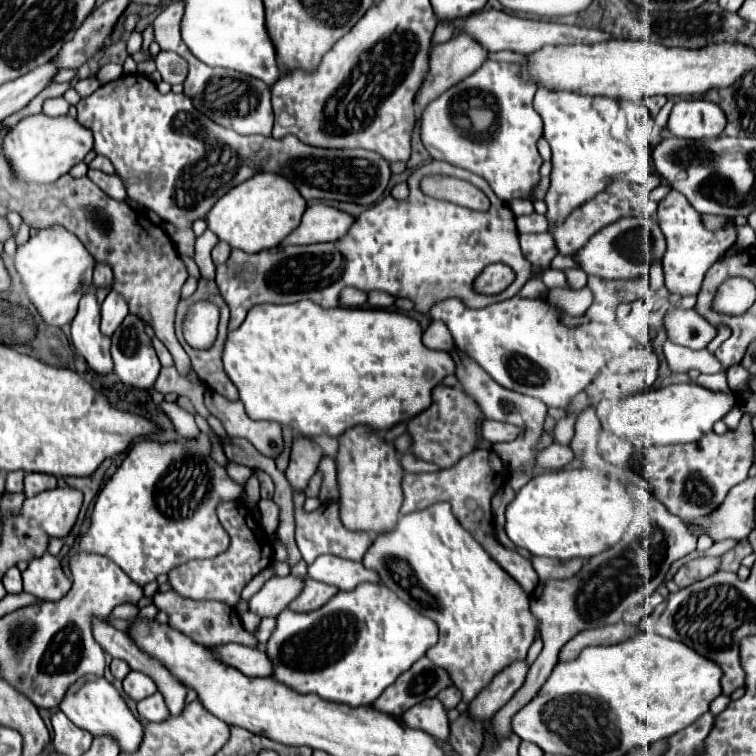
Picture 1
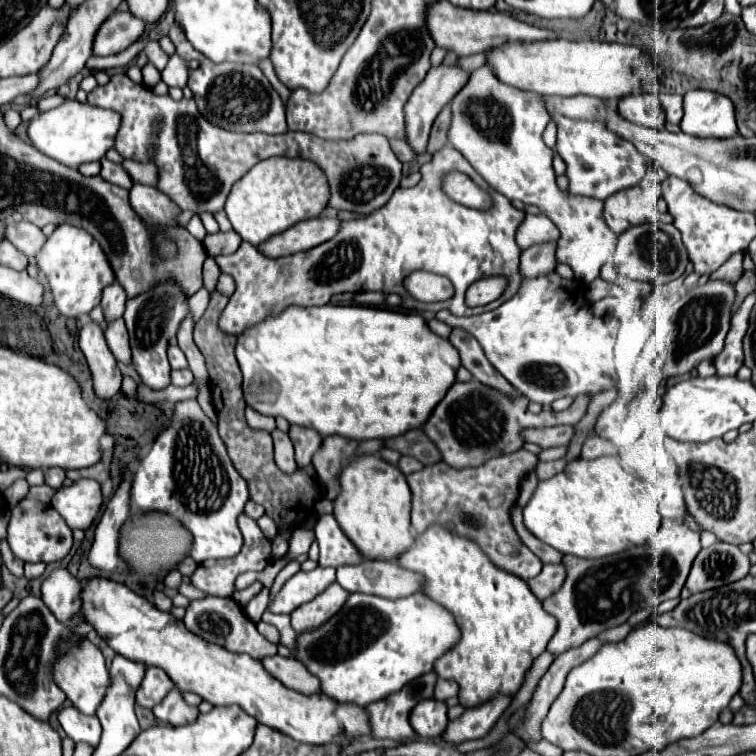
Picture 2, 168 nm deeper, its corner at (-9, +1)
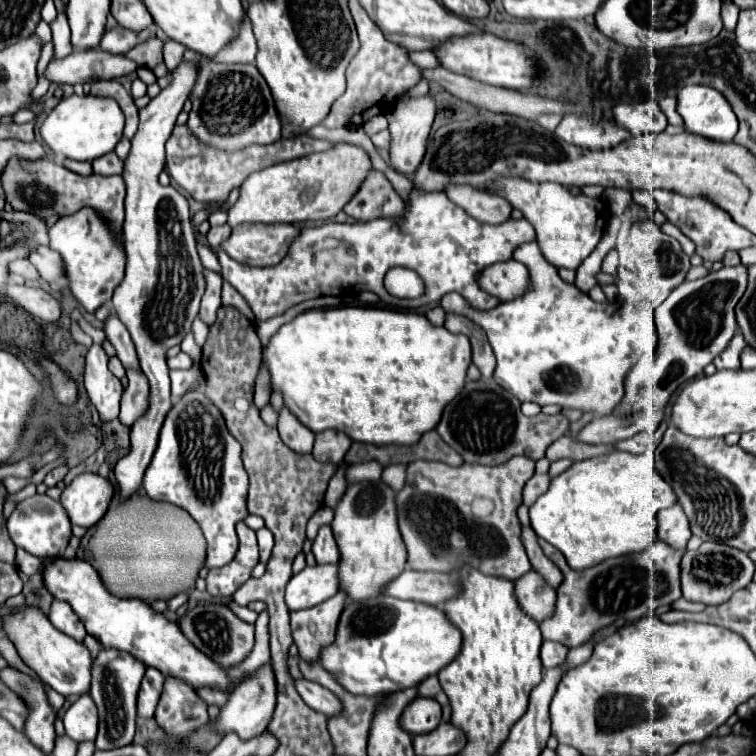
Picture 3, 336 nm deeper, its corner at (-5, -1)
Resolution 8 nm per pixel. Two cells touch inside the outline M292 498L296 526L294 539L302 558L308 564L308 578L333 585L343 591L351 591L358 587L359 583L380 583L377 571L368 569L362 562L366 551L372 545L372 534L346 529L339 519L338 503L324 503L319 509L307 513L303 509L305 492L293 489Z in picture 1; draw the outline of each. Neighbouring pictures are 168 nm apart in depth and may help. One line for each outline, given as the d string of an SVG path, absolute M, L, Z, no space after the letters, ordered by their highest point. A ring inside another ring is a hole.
M292 490L292 498L294 505L294 520L295 520L295 534L294 539L299 548L302 558L308 565L315 562L320 555L332 555L342 557L342 559L349 559L350 561L362 562L366 551L372 545L372 534L365 532L354 532L346 529L339 519L338 503L324 503L319 509L311 512L303 509L305 503L305 492L300 490Z
M329 554L320 555L308 565L308 578L333 585L343 591L351 591L359 583L380 583L380 577L374 569L368 569L363 562L350 561Z

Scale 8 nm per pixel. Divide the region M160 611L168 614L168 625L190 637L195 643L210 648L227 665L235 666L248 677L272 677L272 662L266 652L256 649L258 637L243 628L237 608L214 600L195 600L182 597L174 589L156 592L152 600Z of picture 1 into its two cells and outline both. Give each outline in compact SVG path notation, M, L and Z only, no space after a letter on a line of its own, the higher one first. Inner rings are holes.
M174 589L166 592L156 592L152 600L160 611L168 614L168 625L190 637L195 643L212 648L228 643L236 643L246 647L256 648L258 637L243 628L240 613L237 608L214 600L195 600L182 597Z
M228 643L210 648L215 656L227 665L235 666L248 677L272 677L272 662L266 652L259 649Z

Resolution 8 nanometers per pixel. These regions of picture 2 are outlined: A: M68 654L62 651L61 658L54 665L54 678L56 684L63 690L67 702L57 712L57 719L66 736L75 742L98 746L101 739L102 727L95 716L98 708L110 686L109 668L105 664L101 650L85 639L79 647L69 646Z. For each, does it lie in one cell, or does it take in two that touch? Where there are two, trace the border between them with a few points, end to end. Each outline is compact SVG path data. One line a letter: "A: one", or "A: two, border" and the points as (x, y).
A: two, border (67, 703), (72, 704), (81, 713), (94, 715)

